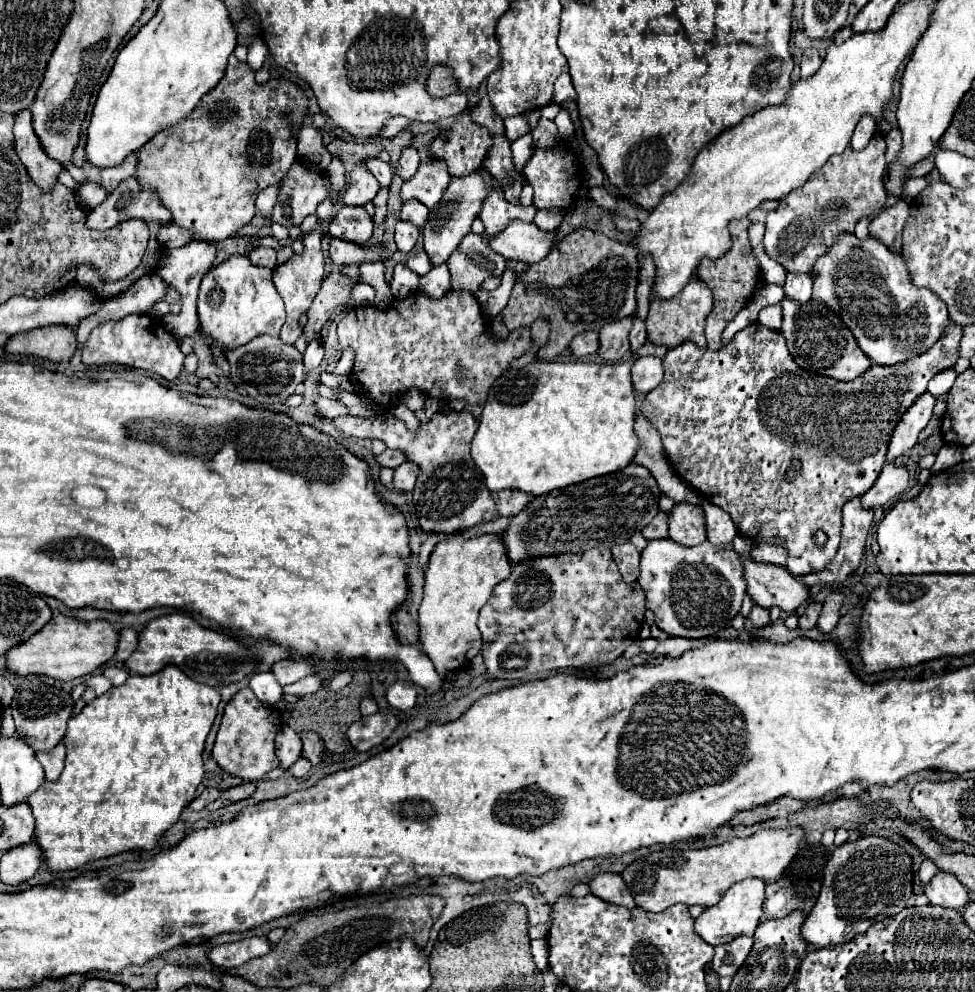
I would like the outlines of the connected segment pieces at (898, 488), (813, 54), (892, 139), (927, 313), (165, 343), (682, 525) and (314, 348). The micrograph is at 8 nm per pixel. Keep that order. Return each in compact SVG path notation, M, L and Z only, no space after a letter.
M886 463L876 483L860 499L864 509L876 509L892 501L896 495L904 493L906 487L908 487L908 471L904 467L896 467L894 463Z
M806 49L802 59L800 59L800 71L802 71L802 77L810 77L818 71L822 59L818 55L818 49Z
M892 129L890 133L886 133L886 165L890 167L892 163L896 163L900 149L902 149L902 141L900 141L900 131Z
M838 233L834 237L832 247L816 259L810 277L814 283L812 301L830 307L846 323L846 327L856 337L860 349L876 365L904 363L908 359L922 355L932 345L936 345L950 327L950 317L948 309L944 307L944 301L930 287L914 285L902 255L890 251L882 241L878 241L876 237L872 239L872 235L868 235L862 241L854 233Z
M128 315L120 321L108 321L92 329L88 341L82 347L82 363L84 365L118 363L128 367L140 367L168 381L174 381L182 373L184 353L180 351L176 337L168 333L160 321L152 319L150 315Z
M676 503L668 515L668 527L668 537L684 547L696 547L706 541L706 517L698 505Z
M313 340L306 347L304 351L304 367L308 371L314 371L320 367L322 363L322 357L324 357L324 347L321 341Z

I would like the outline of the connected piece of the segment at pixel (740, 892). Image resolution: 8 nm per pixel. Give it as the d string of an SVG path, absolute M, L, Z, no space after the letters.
M744 879L740 883L734 883L720 903L704 909L704 913L696 919L696 933L710 945L722 945L730 943L732 939L740 935L752 937L756 927L760 925L762 917L762 903L764 903L764 887L766 883L762 879Z

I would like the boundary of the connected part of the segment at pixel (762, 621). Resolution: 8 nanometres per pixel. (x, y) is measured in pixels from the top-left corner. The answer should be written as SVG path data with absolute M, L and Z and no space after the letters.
M754 605L750 615L744 619L744 627L750 631L754 627L762 627L762 625L768 625L770 623L770 615L768 615L768 609L760 607L760 605Z

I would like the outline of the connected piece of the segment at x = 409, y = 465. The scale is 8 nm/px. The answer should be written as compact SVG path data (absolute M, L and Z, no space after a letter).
M406 461L402 463L400 467L394 469L394 487L400 489L400 491L412 491L416 487L416 479L418 479L418 473L420 473L420 467L416 467L416 463L412 461Z

